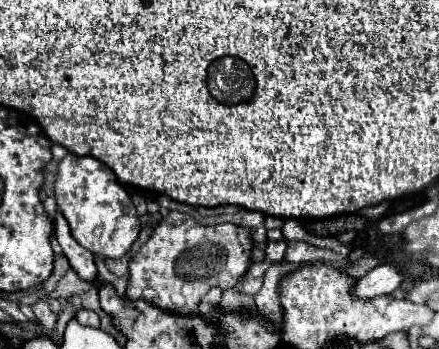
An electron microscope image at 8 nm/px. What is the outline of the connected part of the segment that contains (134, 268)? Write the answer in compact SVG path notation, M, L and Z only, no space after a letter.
M169 212L151 238L143 244L143 248L129 260L129 286L127 286L127 298L131 302L143 300L157 308L163 308L163 312L179 314L179 316L199 316L199 302L203 296L217 284L221 290L233 288L237 280L245 274L249 268L249 250L251 250L251 236L245 228L239 228L229 222L211 224L207 220L195 220L193 216L185 212Z

